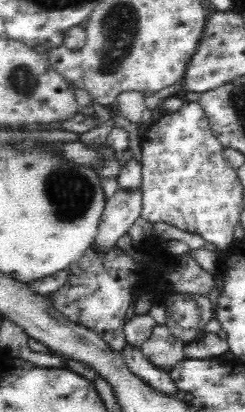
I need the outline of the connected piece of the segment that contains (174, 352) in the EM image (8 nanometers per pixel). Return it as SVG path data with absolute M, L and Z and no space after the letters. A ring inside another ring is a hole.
M157 325L146 343L141 345L141 352L162 371L169 371L184 360L184 343L175 337L166 325Z

